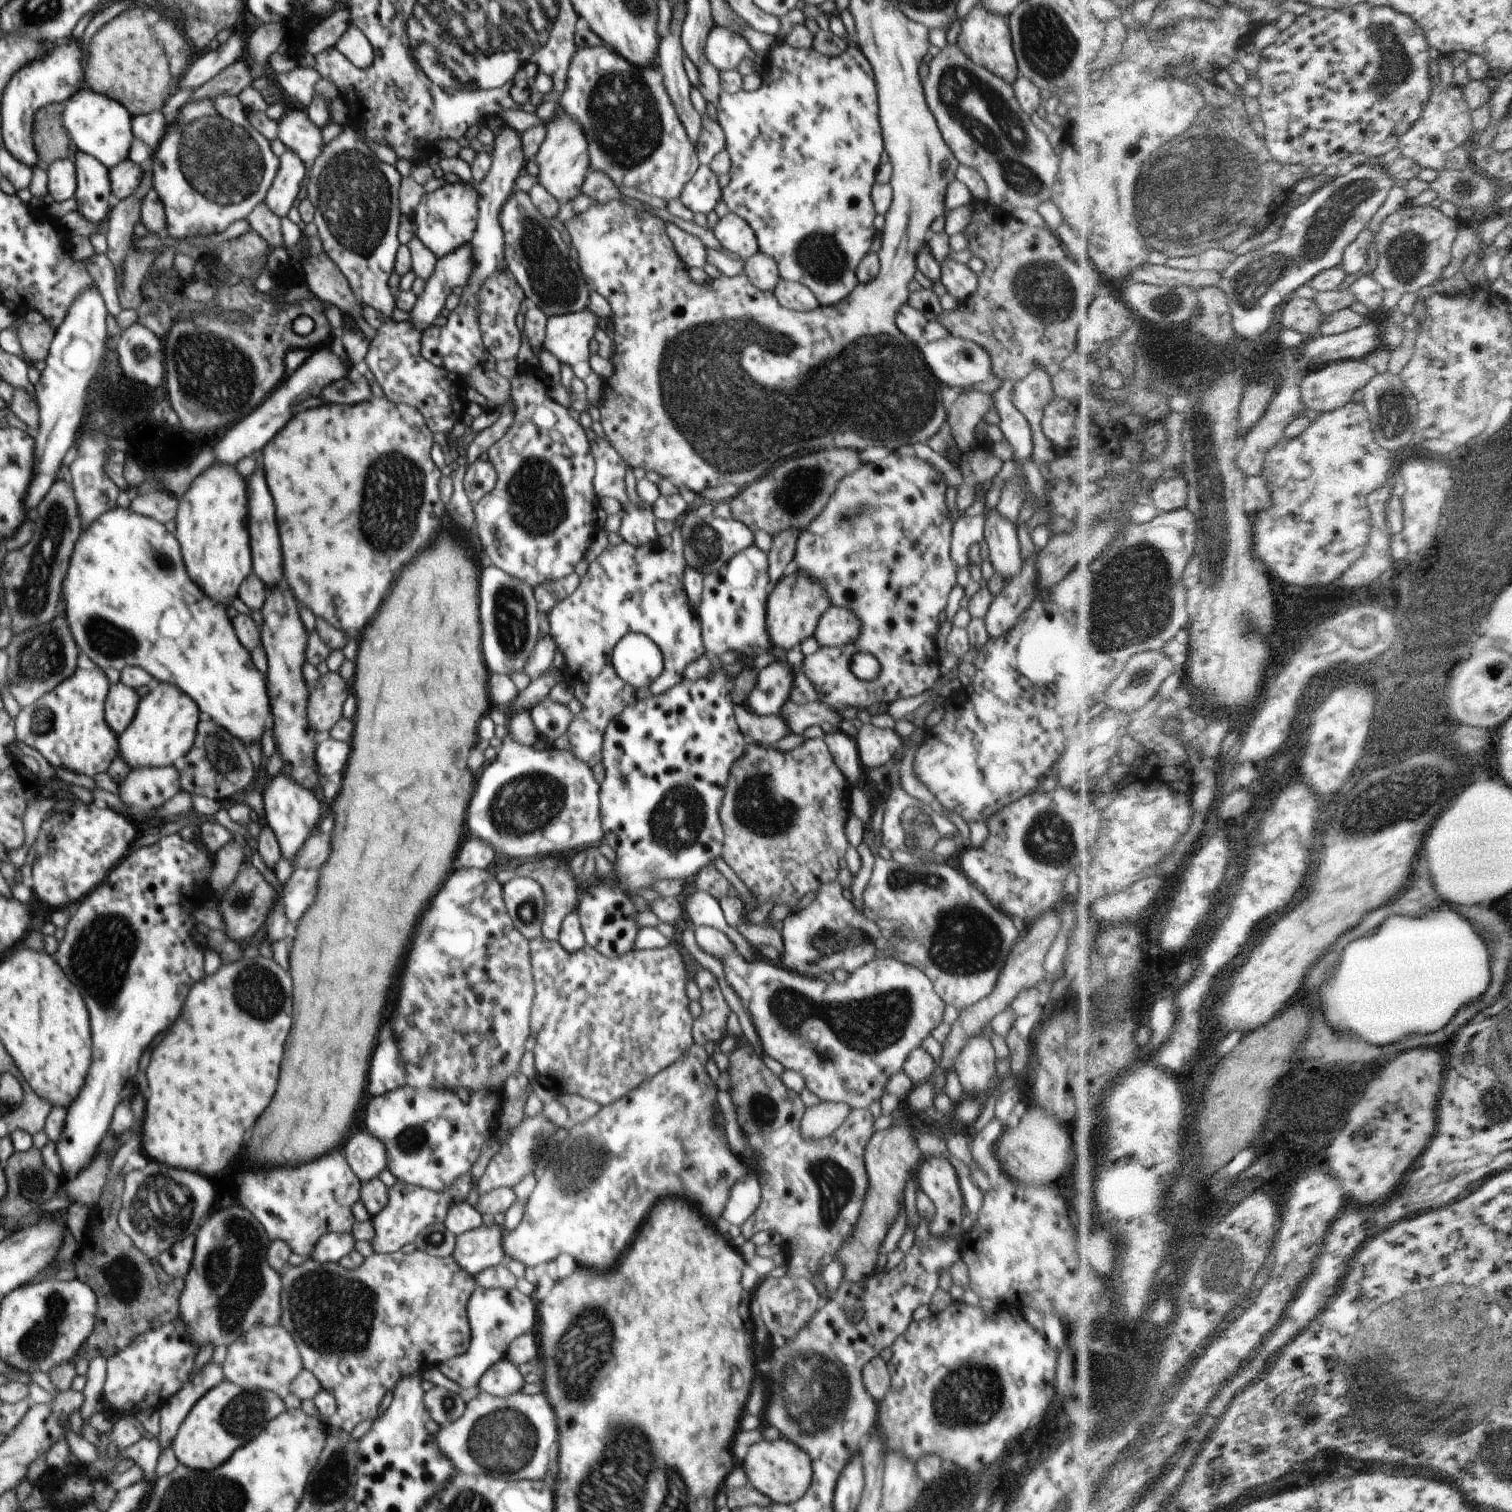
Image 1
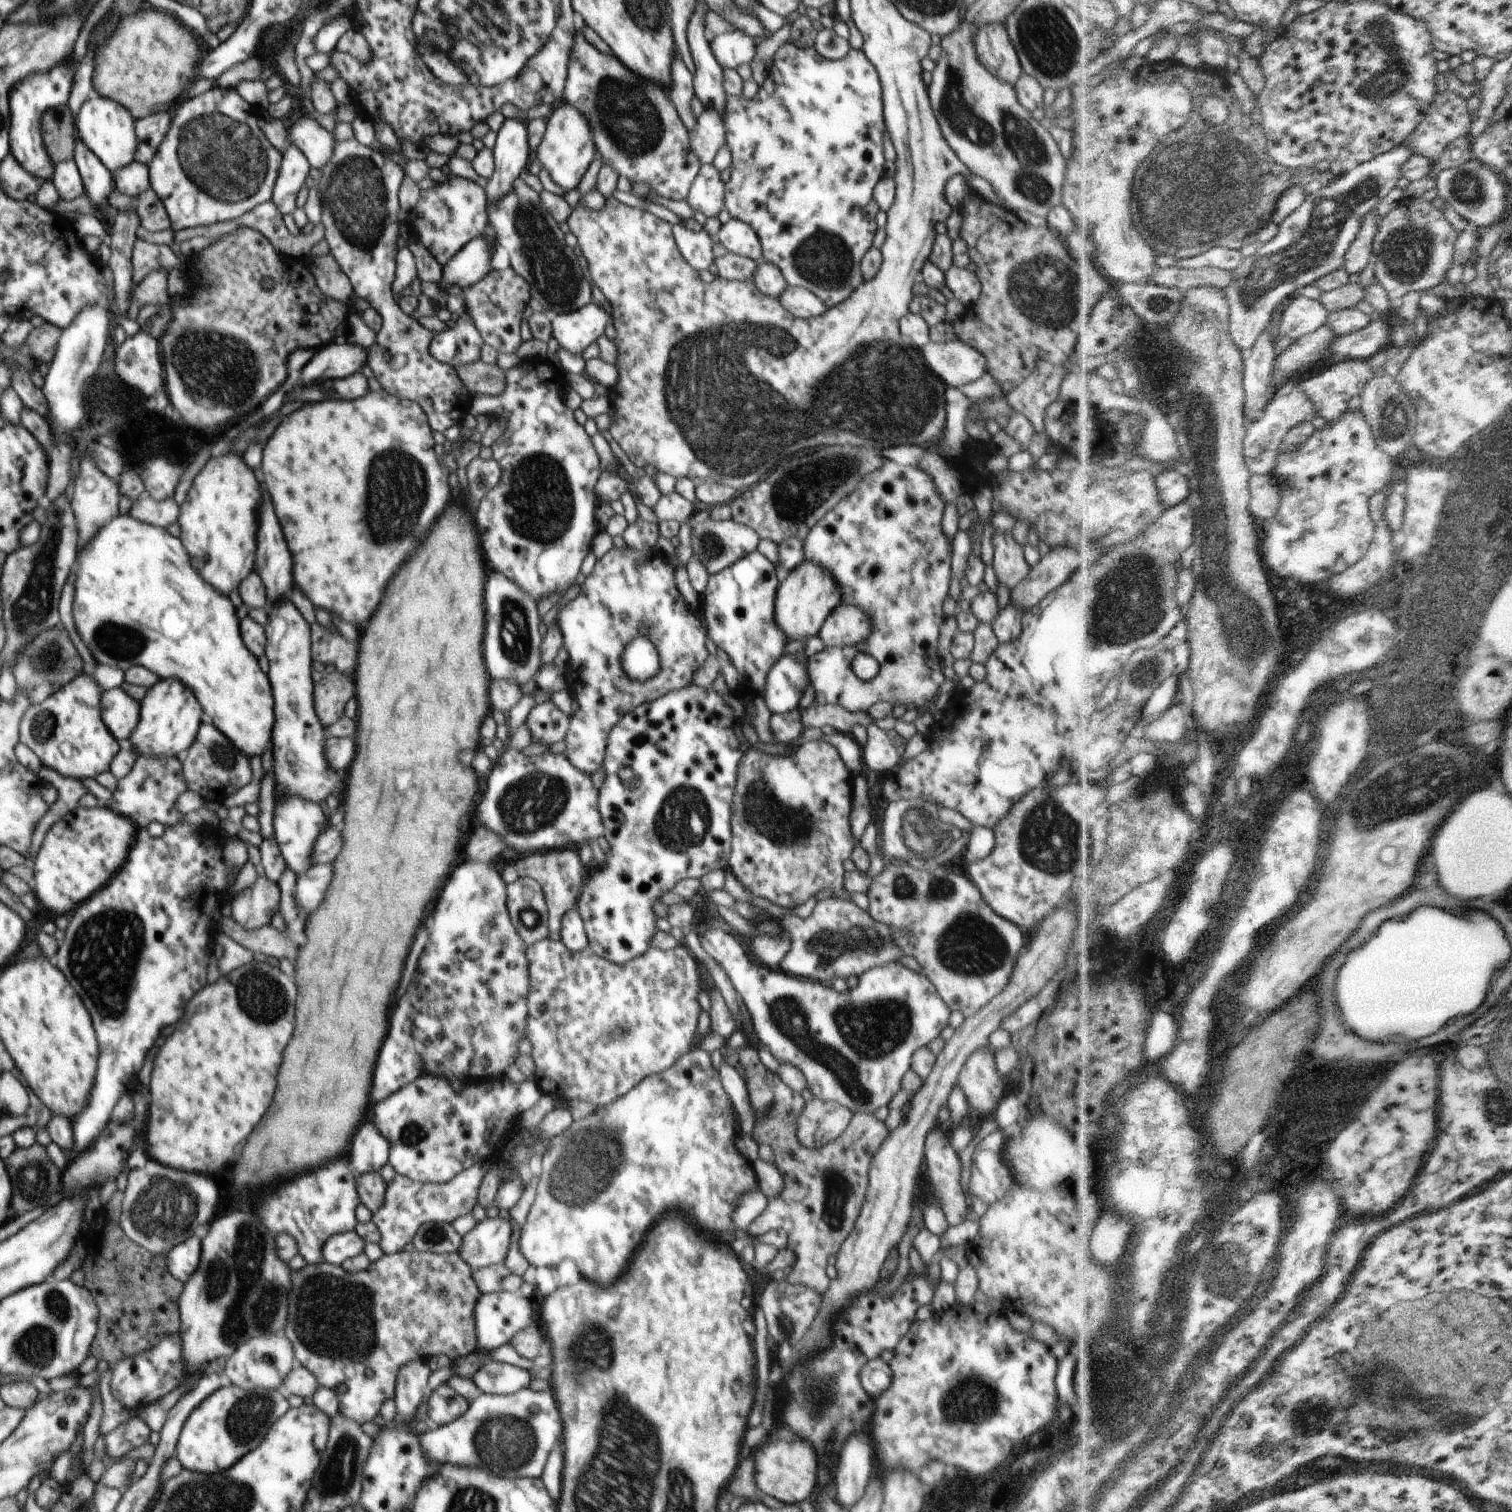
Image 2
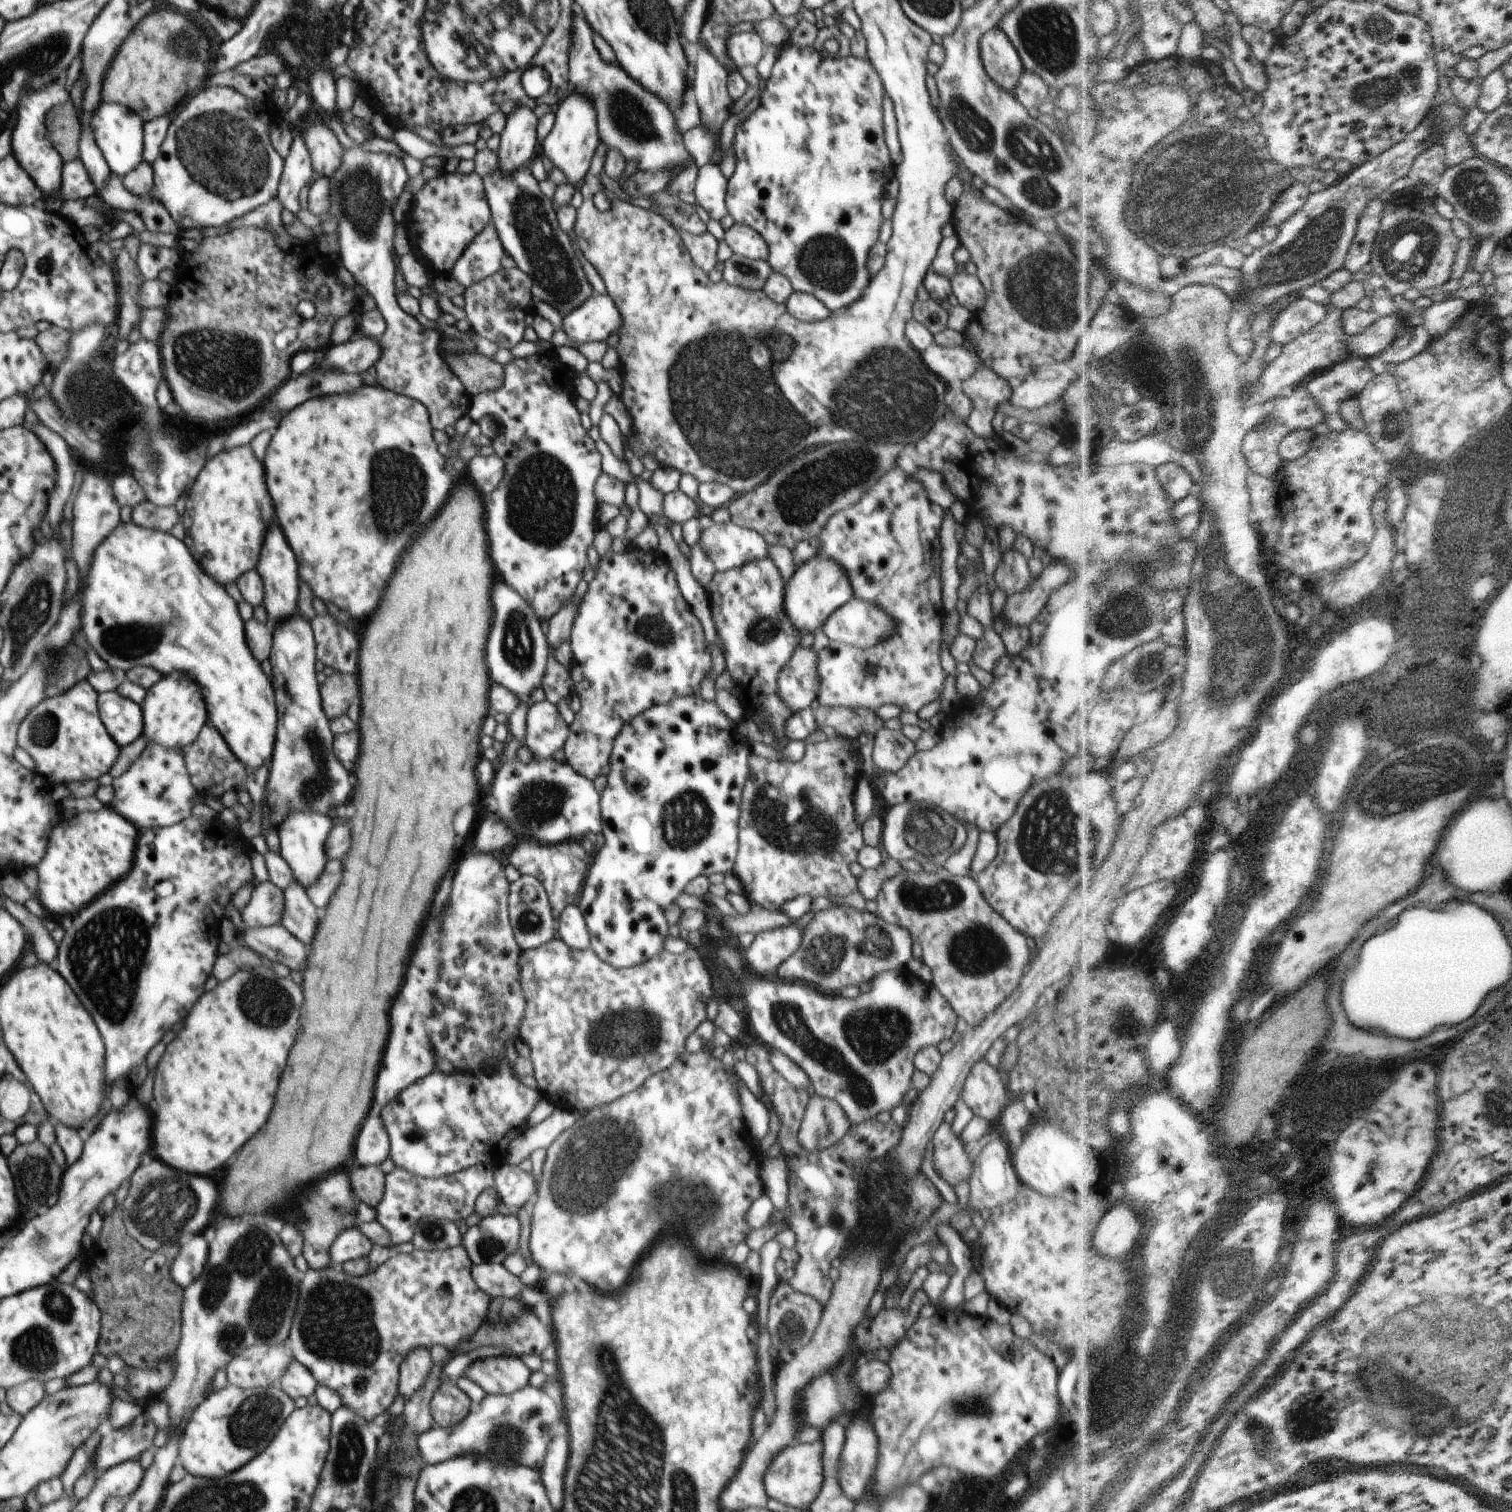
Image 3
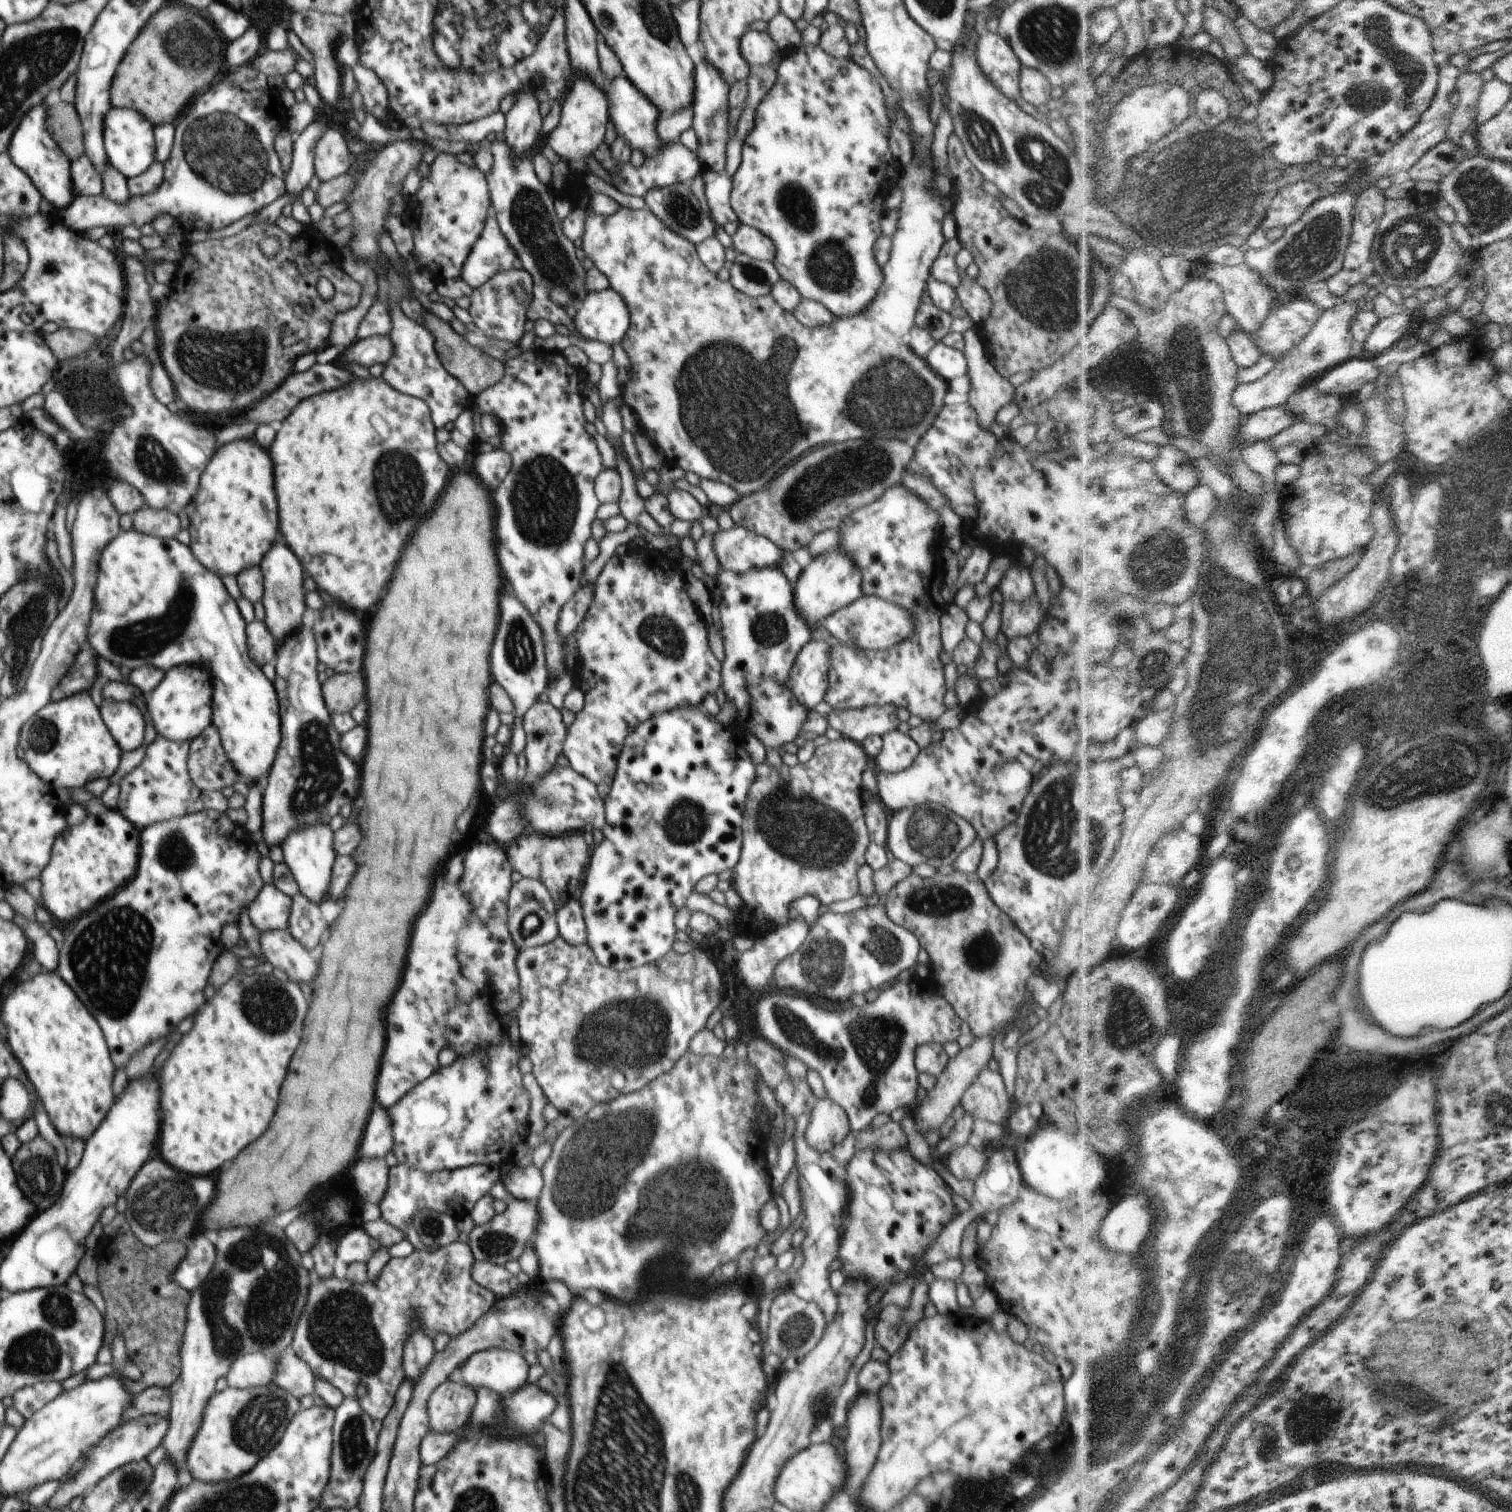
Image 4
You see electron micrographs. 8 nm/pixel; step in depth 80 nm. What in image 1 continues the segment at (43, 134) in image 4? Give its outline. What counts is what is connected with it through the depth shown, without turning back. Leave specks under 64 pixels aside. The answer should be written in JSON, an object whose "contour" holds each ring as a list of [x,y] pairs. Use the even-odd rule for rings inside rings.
{"contour":[[[68,38],[47,46],[47,54],[38,61],[31,61],[13,74],[4,89],[1,102],[3,146],[26,166],[40,166],[33,141],[33,124],[36,111],[52,103],[63,103],[82,89],[85,84],[82,70],[82,39]]]}

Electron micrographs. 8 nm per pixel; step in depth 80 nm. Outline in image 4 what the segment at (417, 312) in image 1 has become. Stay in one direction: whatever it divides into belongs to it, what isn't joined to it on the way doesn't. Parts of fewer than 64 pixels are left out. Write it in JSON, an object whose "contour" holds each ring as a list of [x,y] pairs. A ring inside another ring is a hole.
{"contour":[[[491,204],[486,226],[462,267],[461,279],[473,289],[482,287],[490,277],[512,269],[516,258],[516,251],[501,231]]]}

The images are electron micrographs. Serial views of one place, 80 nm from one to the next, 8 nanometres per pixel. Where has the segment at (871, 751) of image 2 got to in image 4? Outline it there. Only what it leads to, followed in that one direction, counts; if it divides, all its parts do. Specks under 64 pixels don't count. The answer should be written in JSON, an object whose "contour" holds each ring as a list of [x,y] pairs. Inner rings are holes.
{"contour":[[[900,730],[889,732],[882,739],[882,750],[877,757],[873,758],[873,762],[880,767],[881,771],[887,773],[897,773],[907,769],[921,751],[908,733]]]}

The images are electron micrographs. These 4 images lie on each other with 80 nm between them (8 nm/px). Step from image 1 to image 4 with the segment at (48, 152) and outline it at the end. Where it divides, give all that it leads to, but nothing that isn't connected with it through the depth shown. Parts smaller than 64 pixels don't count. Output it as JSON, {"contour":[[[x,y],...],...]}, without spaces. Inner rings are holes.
{"contour":[[[60,101],[47,108],[45,125],[71,161],[85,154],[82,123],[73,103]]]}

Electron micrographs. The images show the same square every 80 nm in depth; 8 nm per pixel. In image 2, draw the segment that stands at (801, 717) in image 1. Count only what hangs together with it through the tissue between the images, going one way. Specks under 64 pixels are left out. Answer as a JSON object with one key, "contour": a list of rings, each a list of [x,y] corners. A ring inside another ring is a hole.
{"contour":[[[816,702],[807,709],[801,707],[801,715],[803,728],[832,726],[836,733],[847,735],[858,724],[867,729],[874,723],[867,711],[849,711],[838,705],[818,705]]]}

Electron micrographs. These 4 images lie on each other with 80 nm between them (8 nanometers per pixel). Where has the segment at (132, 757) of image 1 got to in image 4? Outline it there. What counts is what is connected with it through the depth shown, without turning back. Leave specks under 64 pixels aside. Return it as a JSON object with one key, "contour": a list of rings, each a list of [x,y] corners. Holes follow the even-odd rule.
{"contour":[[[181,664],[168,669],[162,682],[146,695],[145,702],[158,735],[168,740],[191,742],[213,724],[213,678],[207,664],[206,667]]]}

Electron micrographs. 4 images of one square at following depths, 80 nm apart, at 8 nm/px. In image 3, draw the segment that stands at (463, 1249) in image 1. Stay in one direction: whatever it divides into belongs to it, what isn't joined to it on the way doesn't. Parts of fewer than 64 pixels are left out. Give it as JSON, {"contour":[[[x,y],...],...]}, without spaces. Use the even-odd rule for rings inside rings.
{"contour":[[[494,1213],[463,1234],[464,1246],[474,1265],[488,1262],[500,1264],[515,1252],[520,1238],[520,1220],[516,1213]]]}

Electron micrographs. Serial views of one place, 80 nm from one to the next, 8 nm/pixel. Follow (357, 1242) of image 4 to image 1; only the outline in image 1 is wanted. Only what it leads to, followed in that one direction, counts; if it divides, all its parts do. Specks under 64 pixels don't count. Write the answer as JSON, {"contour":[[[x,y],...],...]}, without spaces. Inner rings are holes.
{"contour":[[[326,1233],[315,1244],[311,1258],[321,1263],[338,1263],[355,1250],[356,1239],[352,1233]]]}

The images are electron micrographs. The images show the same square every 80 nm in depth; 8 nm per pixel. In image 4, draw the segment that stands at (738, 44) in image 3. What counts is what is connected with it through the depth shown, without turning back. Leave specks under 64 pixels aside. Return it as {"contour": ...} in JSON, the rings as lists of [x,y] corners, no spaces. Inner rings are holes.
{"contour":[[[748,30],[741,38],[742,56],[750,67],[754,65],[770,65],[778,56],[779,44],[770,36],[768,31]]]}

